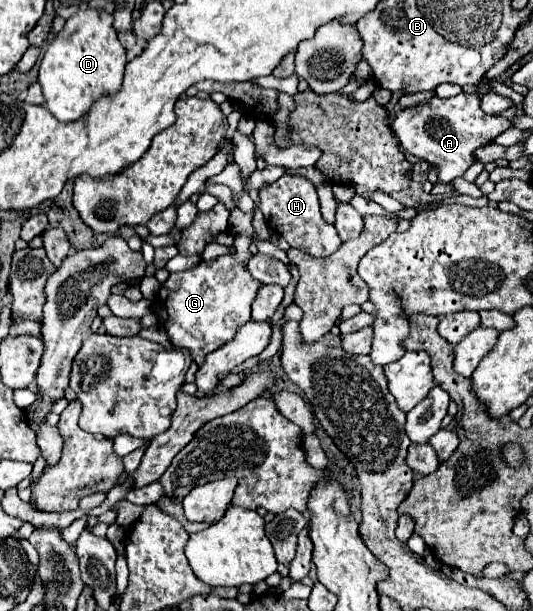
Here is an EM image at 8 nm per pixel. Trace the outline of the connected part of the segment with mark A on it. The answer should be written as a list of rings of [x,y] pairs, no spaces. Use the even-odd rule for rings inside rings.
[[[460,93],[450,99],[440,99],[434,95],[416,107],[400,109],[390,125],[404,153],[422,157],[430,165],[438,167],[438,183],[450,183],[456,177],[462,177],[464,171],[474,163],[474,151],[492,143],[502,131],[510,129],[508,119],[486,115],[480,109],[478,95],[474,93]]]

